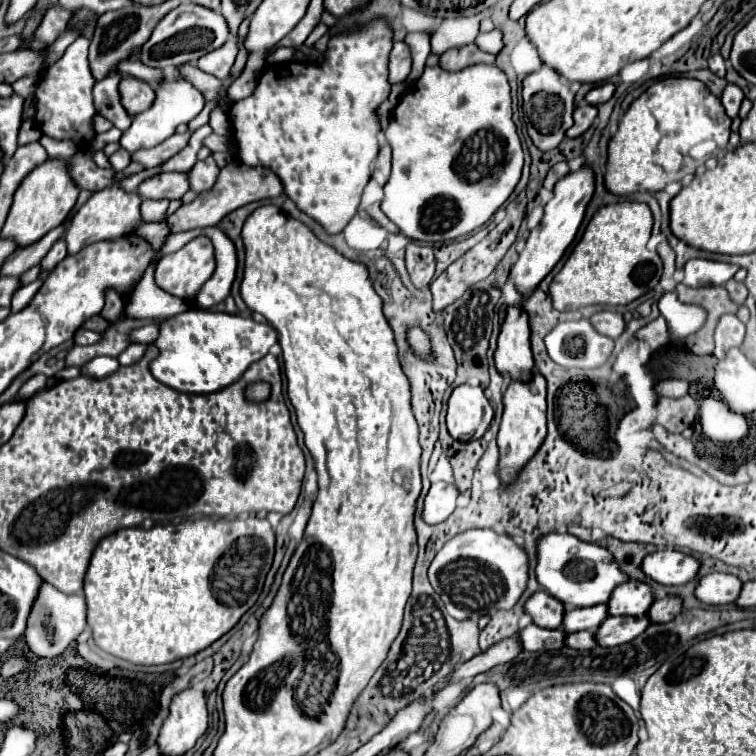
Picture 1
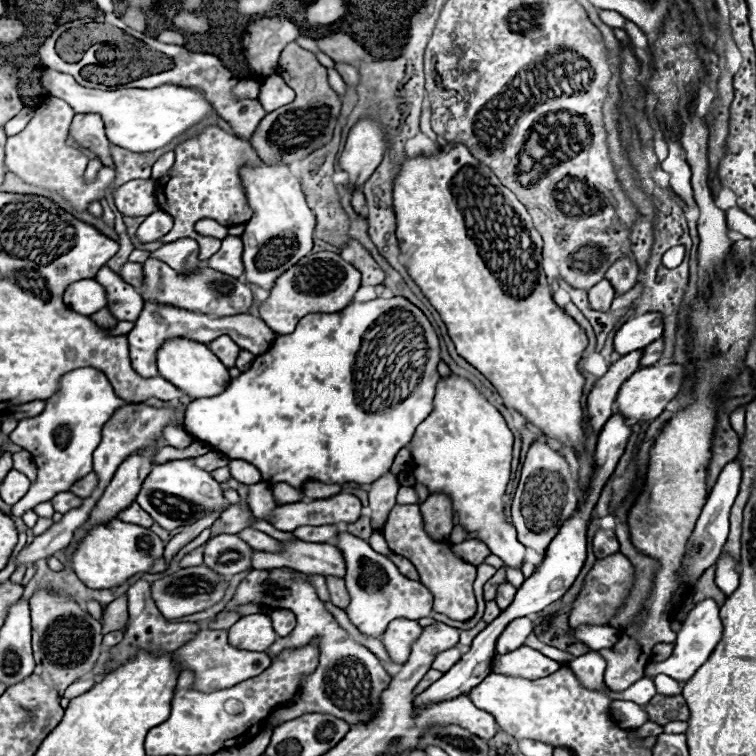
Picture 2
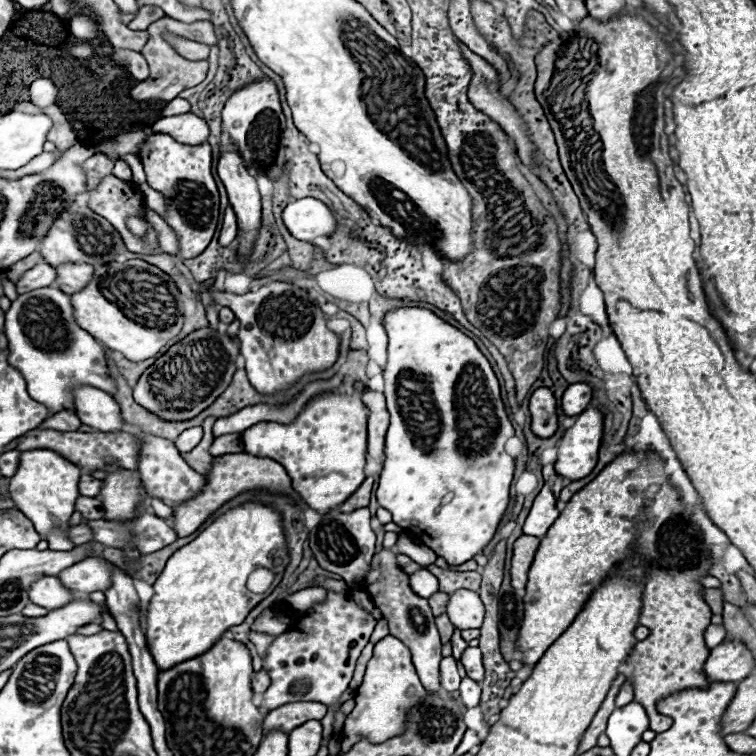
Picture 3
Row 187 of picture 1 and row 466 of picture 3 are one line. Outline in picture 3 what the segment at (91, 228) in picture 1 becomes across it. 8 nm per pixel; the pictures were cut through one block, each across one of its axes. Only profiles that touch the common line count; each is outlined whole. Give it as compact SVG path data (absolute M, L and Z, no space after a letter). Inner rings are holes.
M108 466L110 472L104 478L102 492L98 500L104 502L106 520L132 520L138 516L136 504L146 496L138 472L124 470L120 466Z

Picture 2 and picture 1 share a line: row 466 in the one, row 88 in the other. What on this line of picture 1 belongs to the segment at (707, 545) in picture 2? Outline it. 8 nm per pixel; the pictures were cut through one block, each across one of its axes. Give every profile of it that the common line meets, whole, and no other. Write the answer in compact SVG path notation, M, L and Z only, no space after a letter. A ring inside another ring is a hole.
M728 84L724 88L722 96L720 96L720 102L722 102L722 106L724 106L724 110L726 110L726 114L730 118L736 118L738 116L738 110L740 110L742 100L744 100L744 94L742 94L742 90L736 84Z

